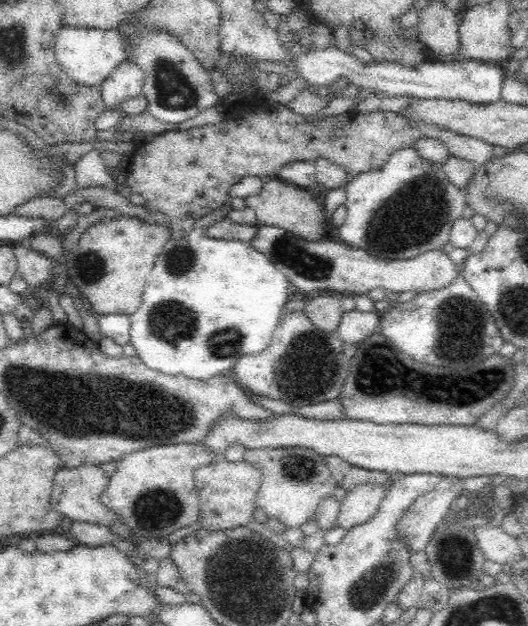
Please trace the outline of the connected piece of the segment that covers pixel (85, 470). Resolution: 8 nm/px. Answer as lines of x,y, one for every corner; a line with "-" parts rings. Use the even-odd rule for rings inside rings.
83,465
75,469
64,467
54,477
52,496
50,497
52,508
61,516
71,519
72,522
92,523
103,525
111,530
117,530
124,522
115,510
103,505
100,496
107,489
110,478
102,470
101,466

